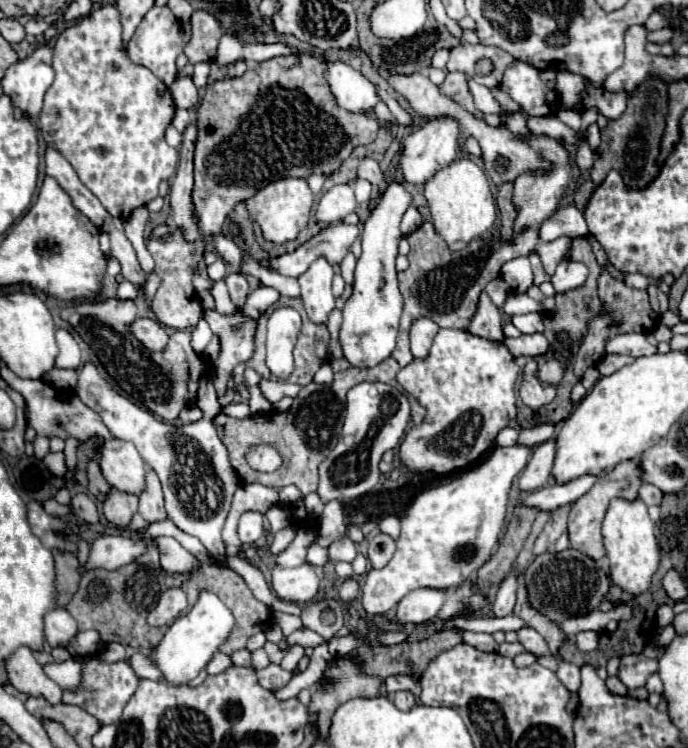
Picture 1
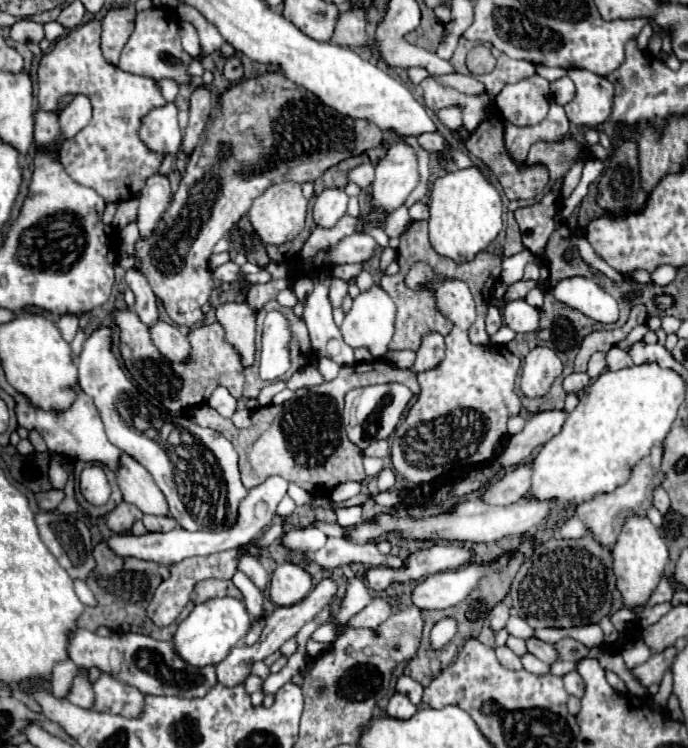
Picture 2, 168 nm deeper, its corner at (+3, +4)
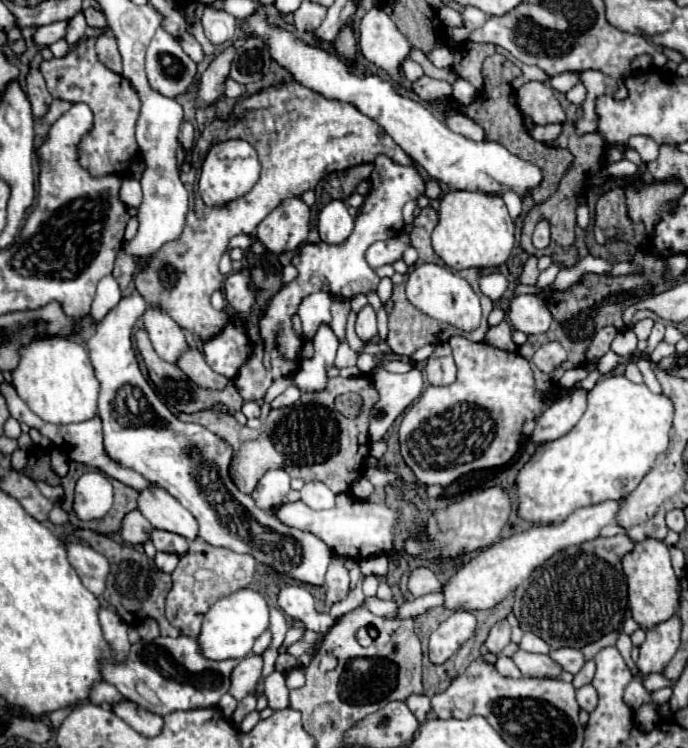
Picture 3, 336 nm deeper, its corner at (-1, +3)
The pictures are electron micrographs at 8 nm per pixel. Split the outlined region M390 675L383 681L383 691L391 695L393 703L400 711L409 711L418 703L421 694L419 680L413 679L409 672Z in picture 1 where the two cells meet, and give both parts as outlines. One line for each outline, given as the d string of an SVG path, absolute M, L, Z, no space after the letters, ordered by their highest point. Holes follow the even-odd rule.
M402 672L398 675L390 675L383 681L383 691L387 693L387 695L392 695L396 693L396 691L406 690L411 691L413 695L415 695L416 699L418 699L421 694L421 686L419 680L413 679L410 676L409 672Z
M401 690L391 695L393 703L400 711L409 711L418 703L415 695L411 691Z

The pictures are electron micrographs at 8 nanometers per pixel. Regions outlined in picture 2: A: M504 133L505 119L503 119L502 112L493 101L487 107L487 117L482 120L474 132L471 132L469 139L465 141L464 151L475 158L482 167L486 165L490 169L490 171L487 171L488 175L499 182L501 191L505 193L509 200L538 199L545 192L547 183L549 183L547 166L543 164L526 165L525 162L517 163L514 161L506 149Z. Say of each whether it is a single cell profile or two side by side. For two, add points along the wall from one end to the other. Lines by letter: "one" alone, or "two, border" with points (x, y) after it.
A: one

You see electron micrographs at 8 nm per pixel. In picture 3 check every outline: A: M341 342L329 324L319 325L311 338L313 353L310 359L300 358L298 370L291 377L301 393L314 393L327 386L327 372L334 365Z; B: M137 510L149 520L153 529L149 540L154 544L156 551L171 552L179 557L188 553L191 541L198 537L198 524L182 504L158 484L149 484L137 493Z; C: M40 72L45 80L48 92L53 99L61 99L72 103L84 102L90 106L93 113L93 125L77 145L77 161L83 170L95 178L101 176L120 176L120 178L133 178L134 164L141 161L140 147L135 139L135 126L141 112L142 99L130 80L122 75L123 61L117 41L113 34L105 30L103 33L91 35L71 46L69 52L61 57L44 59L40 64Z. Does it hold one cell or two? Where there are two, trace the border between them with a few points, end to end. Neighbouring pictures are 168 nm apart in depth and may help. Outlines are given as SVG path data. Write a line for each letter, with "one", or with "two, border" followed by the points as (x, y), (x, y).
A: one
B: two, border (153, 528), (157, 527), (174, 531), (191, 540)
C: two, border (96, 35), (94, 47), (97, 57), (110, 69), (121, 74)

